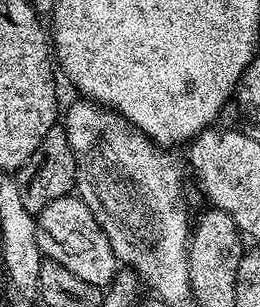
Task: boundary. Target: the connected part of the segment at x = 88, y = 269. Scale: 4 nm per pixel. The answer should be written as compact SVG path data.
M71 193L52 201L36 216L38 244L45 258L64 265L76 277L88 281L88 285L107 288L120 270L120 264L104 229L92 217L92 209L84 205L77 194Z

